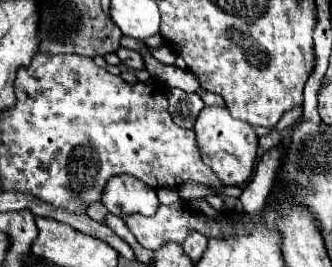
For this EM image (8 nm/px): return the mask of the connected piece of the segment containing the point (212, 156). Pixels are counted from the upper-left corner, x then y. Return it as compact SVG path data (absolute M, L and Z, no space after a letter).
M204 107L194 123L194 133L204 163L224 185L242 185L250 179L258 155L258 137L248 123L234 119L226 107Z

